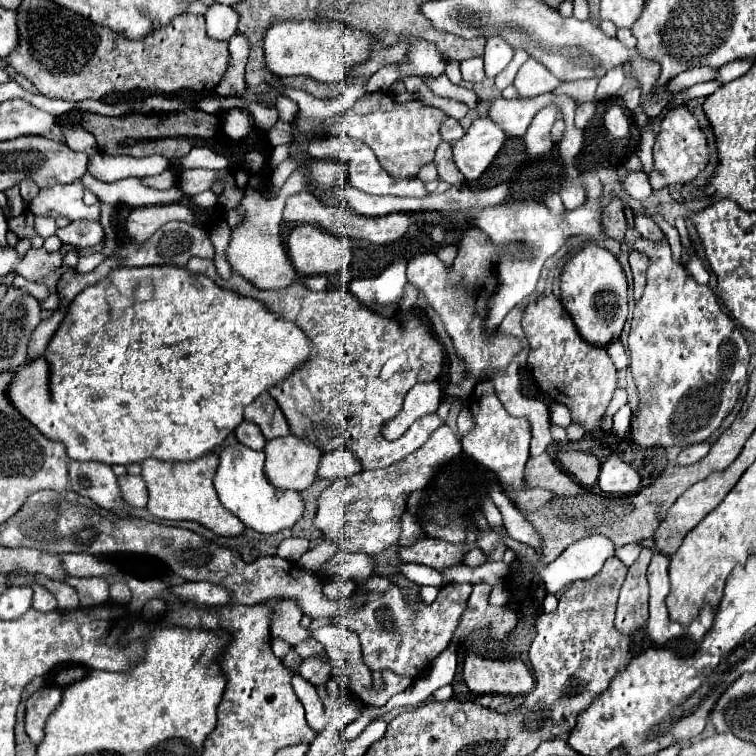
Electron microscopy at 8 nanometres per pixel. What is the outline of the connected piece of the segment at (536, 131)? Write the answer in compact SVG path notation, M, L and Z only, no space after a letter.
M550 103L546 107L542 107L536 117L532 119L526 135L524 135L524 143L526 143L526 151L532 157L538 157L546 151L552 149L552 139L550 139L550 129L556 121L556 115L560 113L558 103Z

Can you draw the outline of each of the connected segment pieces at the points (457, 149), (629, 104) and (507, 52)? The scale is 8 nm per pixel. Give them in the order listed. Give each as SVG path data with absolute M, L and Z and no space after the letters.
M488 117L476 119L466 131L466 135L452 143L454 163L460 169L460 173L468 181L478 179L492 163L496 153L502 149L504 139L504 131L496 127Z
M638 87L634 88L632 91L629 91L626 94L624 94L622 99L623 99L625 106L629 110L631 111L634 110L640 105L641 89Z
M494 35L486 43L486 53L484 53L484 67L488 77L496 77L514 57L514 47L504 41L500 35Z

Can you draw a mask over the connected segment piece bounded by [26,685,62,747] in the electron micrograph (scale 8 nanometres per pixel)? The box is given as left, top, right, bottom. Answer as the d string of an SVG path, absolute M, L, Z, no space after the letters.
M46 685L30 695L26 703L26 733L36 747L42 743L44 725L48 717L58 709L60 701L62 701L62 691L52 685Z

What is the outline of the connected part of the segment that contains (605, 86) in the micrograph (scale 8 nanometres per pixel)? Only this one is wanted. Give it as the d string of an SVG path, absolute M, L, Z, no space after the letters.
M609 70L600 80L596 99L608 99L612 97L624 84L626 78L625 70Z

